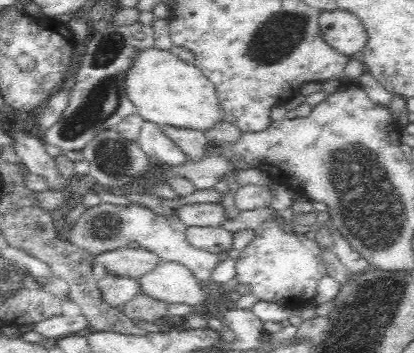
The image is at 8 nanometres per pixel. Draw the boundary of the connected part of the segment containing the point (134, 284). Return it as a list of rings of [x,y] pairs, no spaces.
[[[105,272],[97,282],[102,299],[112,307],[123,307],[141,293],[140,280]]]

